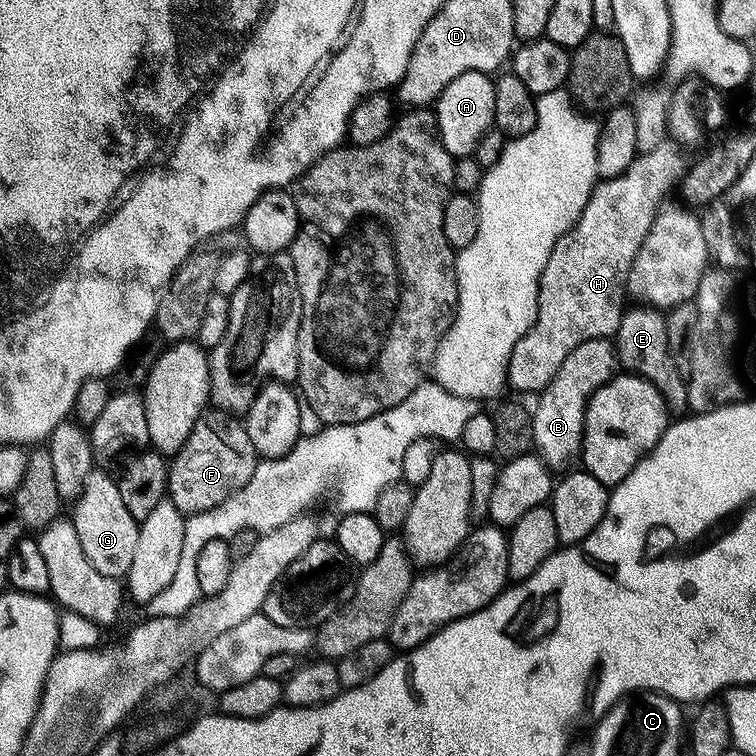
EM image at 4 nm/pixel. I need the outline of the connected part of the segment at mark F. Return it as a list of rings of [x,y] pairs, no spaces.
[[[205,410],[198,422],[194,422],[194,430],[190,430],[190,438],[186,438],[182,450],[171,457],[167,499],[185,517],[210,510],[244,486],[259,461],[248,432],[237,417],[219,410]]]

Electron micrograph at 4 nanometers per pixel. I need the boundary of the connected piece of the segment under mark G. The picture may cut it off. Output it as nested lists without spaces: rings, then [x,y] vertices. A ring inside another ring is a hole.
[[[93,470],[86,478],[80,495],[71,505],[70,519],[74,530],[78,530],[78,542],[82,542],[82,550],[86,558],[90,558],[91,564],[102,574],[124,578],[130,570],[130,562],[134,562],[140,526],[126,511],[122,494],[118,494],[116,480],[104,472],[107,471]]]

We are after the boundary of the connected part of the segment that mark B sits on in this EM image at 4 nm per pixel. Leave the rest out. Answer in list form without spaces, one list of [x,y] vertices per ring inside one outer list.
[[[594,338],[590,342],[582,342],[566,354],[566,362],[558,366],[558,374],[554,374],[552,381],[544,387],[544,391],[535,397],[536,406],[531,409],[533,420],[533,445],[541,460],[548,465],[549,469],[564,470],[568,464],[580,455],[582,438],[584,437],[584,419],[586,418],[586,406],[590,398],[601,388],[606,381],[611,380],[617,371],[618,361],[616,358],[616,345],[611,339],[603,340]]]

